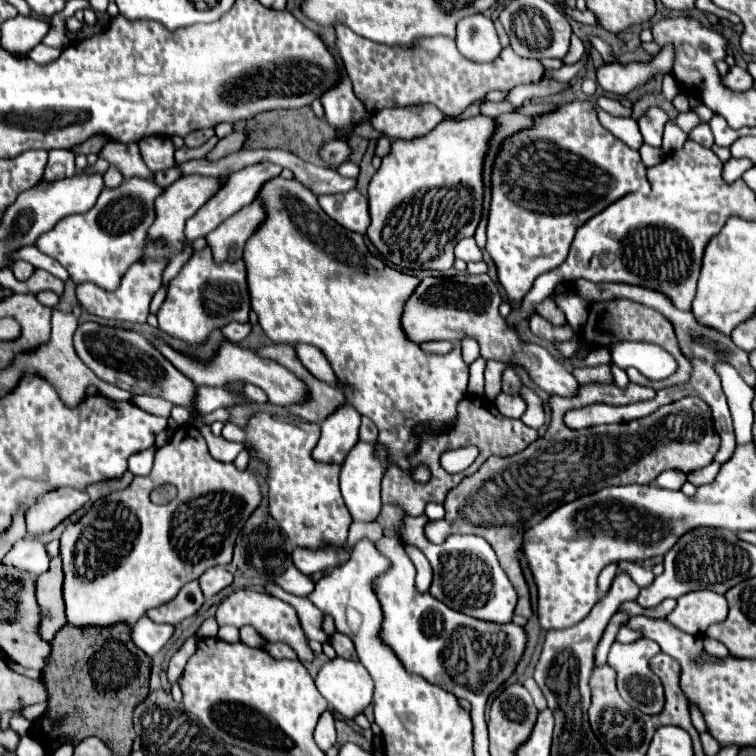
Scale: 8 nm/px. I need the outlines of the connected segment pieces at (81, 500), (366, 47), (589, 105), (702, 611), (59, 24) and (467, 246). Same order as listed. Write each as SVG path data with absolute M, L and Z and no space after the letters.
M58 488L44 494L26 514L28 534L38 536L42 532L52 530L64 518L68 518L74 510L82 508L88 502L88 494L76 488Z
M336 24L336 48L344 60L346 74L354 84L354 94L370 114L382 108L434 104L444 116L460 116L470 104L482 100L490 90L512 90L518 84L530 84L544 76L538 60L518 56L510 46L494 62L476 64L466 60L452 38L420 38L412 48L384 46L356 36L348 26Z
M576 100L550 114L536 116L536 128L522 130L506 140L492 170L492 204L488 216L486 252L496 262L498 280L508 298L522 300L540 274L558 268L566 260L576 230L630 192L650 192L646 166L636 150L616 140L616 136L612 136L596 120L594 102L590 100Z
M698 590L678 598L678 606L670 612L668 622L686 634L702 638L708 626L724 622L726 616L728 604L722 594L712 590Z
M60 12L56 14L54 18L50 18L50 30L48 34L44 36L42 44L46 46L52 46L52 48L66 48L70 44L68 36L66 36L66 16Z
M466 238L466 240L458 242L456 258L462 258L466 262L478 262L478 260L482 260L482 250L476 246L474 238Z

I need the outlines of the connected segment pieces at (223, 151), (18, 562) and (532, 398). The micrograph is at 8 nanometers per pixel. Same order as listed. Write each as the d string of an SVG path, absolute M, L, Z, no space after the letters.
M234 130L230 136L222 138L222 140L216 144L216 148L208 154L208 160L218 160L218 158L222 158L222 156L228 156L228 154L240 150L246 140L248 140L248 132L246 132L246 130Z
M22 538L18 540L12 550L4 556L2 560L4 564L12 564L20 570L28 570L28 572L34 572L34 576L40 576L42 572L48 570L48 564L50 564L50 556L46 552L46 544L38 538Z
M522 385L520 389L522 398L526 400L528 404L528 410L524 412L522 416L522 422L532 426L532 428L540 428L544 424L544 410L542 410L542 400L532 392L532 390L525 385Z

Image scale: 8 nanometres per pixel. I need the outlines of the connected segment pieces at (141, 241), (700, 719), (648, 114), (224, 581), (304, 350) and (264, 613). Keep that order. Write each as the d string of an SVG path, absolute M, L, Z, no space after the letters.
M126 178L116 188L104 188L94 208L84 214L64 216L52 230L36 240L36 248L68 268L76 284L94 282L104 290L116 290L124 272L142 258L148 240L148 228L156 220L154 200L164 192L154 180Z
M692 702L690 704L690 714L691 714L691 720L692 724L698 730L699 734L706 731L706 722L704 722L704 716L702 716L702 712L700 712L700 708Z
M650 108L642 114L642 118L638 120L640 132L644 136L644 142L650 146L660 146L662 144L662 132L664 126L668 122L668 114L662 108Z
M216 566L210 568L208 572L204 572L204 576L200 576L200 586L206 598L218 594L220 590L224 590L226 586L230 586L234 580L234 576L224 568L224 566Z
M300 344L300 346L296 346L296 354L298 354L300 362L310 370L310 374L316 376L318 380L328 382L328 380L334 376L334 374L332 374L332 368L330 368L330 364L328 364L328 360L326 360L326 356L324 356L318 348Z
M236 590L234 594L230 594L226 600L222 600L222 604L218 606L216 614L214 614L218 626L236 626L236 628L242 628L242 626L252 626L266 642L284 642L288 644L300 662L312 662L314 660L314 652L312 648L308 646L308 638L300 626L300 620L298 620L298 614L296 610L270 596L270 594L260 594L260 592L254 592L254 590Z

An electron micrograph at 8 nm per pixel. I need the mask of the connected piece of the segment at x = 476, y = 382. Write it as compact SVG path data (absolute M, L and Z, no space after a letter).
M478 358L470 368L470 382L468 382L468 394L470 396L482 396L484 392L484 358Z

